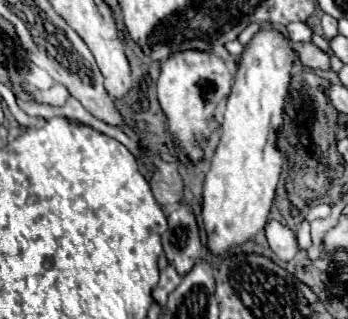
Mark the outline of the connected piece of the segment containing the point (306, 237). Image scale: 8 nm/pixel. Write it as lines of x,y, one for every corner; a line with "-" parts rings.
302,221
300,229
296,233
296,239
300,249
308,249
312,245
312,241
310,241
310,223
308,221

